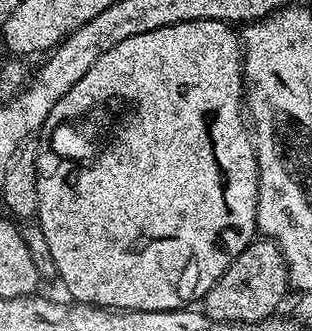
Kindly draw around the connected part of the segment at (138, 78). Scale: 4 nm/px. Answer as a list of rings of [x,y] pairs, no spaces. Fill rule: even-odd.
[[[216,19],[209,21],[185,21],[177,25],[169,25],[161,29],[153,29],[149,33],[137,33],[137,37],[129,37],[125,41],[121,41],[121,45],[113,45],[113,49],[109,49],[109,53],[101,53],[101,57],[97,61],[93,61],[93,69],[89,69],[89,73],[85,73],[85,77],[81,77],[81,81],[77,81],[77,85],[73,85],[73,89],[69,89],[69,93],[65,93],[61,97],[61,101],[57,101],[57,105],[53,105],[53,109],[49,113],[47,123],[70,124],[72,121],[82,120],[85,113],[89,113],[93,103],[99,103],[102,98],[117,95],[121,97],[121,101],[126,103],[134,103],[135,116],[131,121],[123,126],[123,130],[119,133],[119,142],[115,143],[113,150],[102,162],[97,163],[95,169],[101,169],[99,177],[91,173],[81,175],[81,179],[76,183],[65,183],[61,187],[55,185],[55,177],[59,173],[59,177],[65,177],[65,169],[62,159],[50,151],[40,154],[40,162],[42,171],[38,177],[37,195],[38,195],[38,213],[36,215],[37,224],[45,234],[45,239],[53,257],[54,265],[57,269],[57,277],[59,281],[63,281],[69,296],[72,300],[79,303],[87,303],[91,306],[106,307],[110,310],[128,310],[128,311],[177,311],[186,308],[194,301],[202,300],[204,295],[209,293],[209,289],[222,275],[225,269],[229,269],[229,265],[235,258],[245,250],[247,246],[256,238],[257,228],[255,218],[257,217],[257,201],[259,200],[259,170],[257,169],[256,153],[254,140],[252,139],[248,124],[245,122],[245,84],[243,81],[243,53],[241,50],[241,39],[237,34],[236,28],[229,23],[222,23]],[[97,189],[107,189],[109,201],[107,201],[107,223],[105,217],[101,217],[101,223],[93,223],[93,219],[87,221],[87,213],[91,211],[83,211],[83,203],[77,201],[87,201],[87,197],[81,195],[95,195]]]

